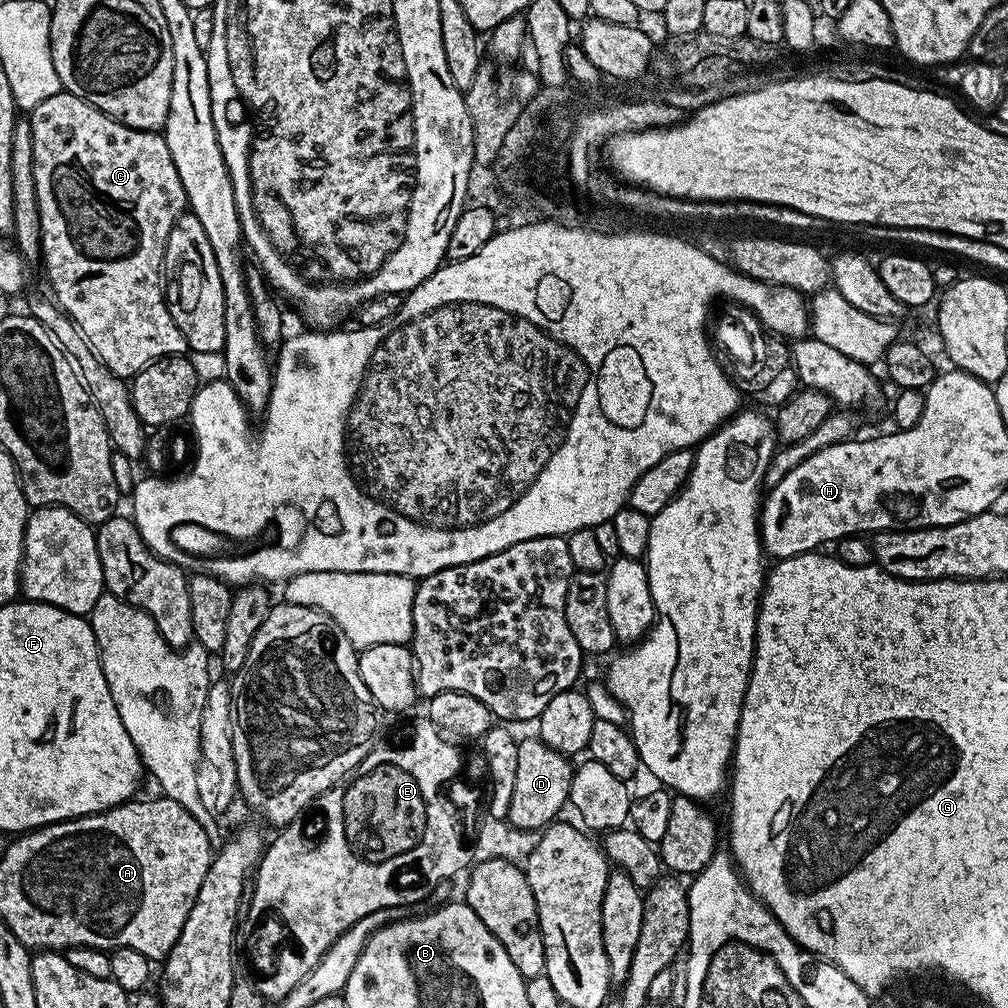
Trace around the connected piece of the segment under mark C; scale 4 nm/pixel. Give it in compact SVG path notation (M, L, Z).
M63 90L54 94L54 98L46 98L46 102L38 102L38 106L31 109L30 119L34 138L34 186L38 194L38 214L42 222L42 265L44 264L48 284L52 287L51 295L56 303L78 326L86 342L96 351L96 357L116 376L131 378L155 360L161 360L164 356L187 353L189 347L186 338L182 338L182 330L174 326L174 318L170 318L168 301L164 298L162 265L168 235L174 222L185 211L188 199L182 190L182 178L178 178L178 170L174 170L174 158L170 158L170 146L166 146L163 135L159 131L143 132L140 128L126 126L112 116L107 116L90 102Z

